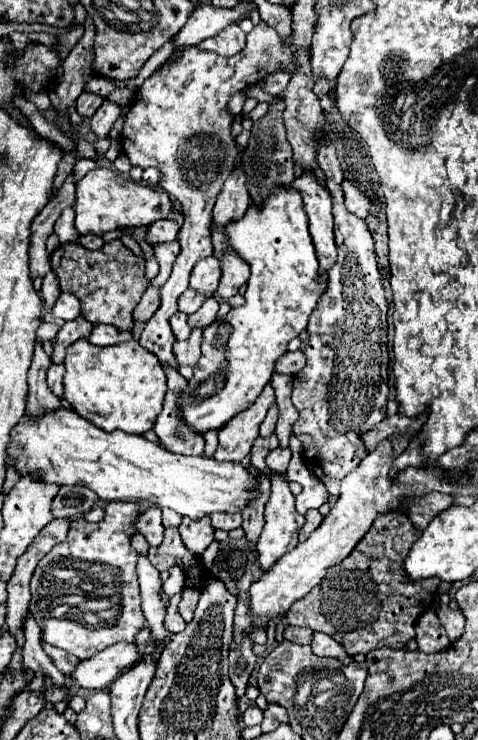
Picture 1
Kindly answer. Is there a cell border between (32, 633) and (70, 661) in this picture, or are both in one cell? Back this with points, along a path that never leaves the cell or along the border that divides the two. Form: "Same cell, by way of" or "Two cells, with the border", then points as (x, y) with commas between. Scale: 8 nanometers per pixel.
Two cells, with the border (42, 640), (42, 646), (45, 650), (45, 653), (47, 653), (47, 655), (53, 660), (55, 667), (57, 667), (57, 669), (60, 669), (68, 677)

